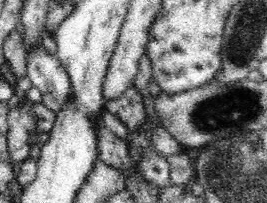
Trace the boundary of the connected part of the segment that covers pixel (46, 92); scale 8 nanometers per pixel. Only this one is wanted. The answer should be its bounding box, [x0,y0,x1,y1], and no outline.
[27,44,70,112]

